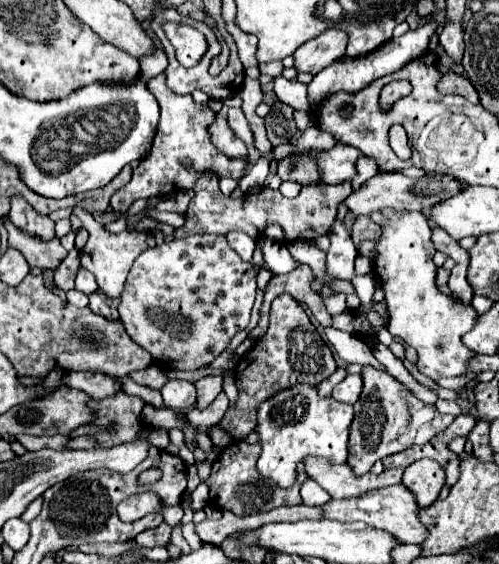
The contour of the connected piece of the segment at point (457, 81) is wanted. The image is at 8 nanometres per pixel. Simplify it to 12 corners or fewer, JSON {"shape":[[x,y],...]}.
{"shape":[[445,73],[437,85],[443,93],[461,93],[479,105],[479,93],[463,73]]}

